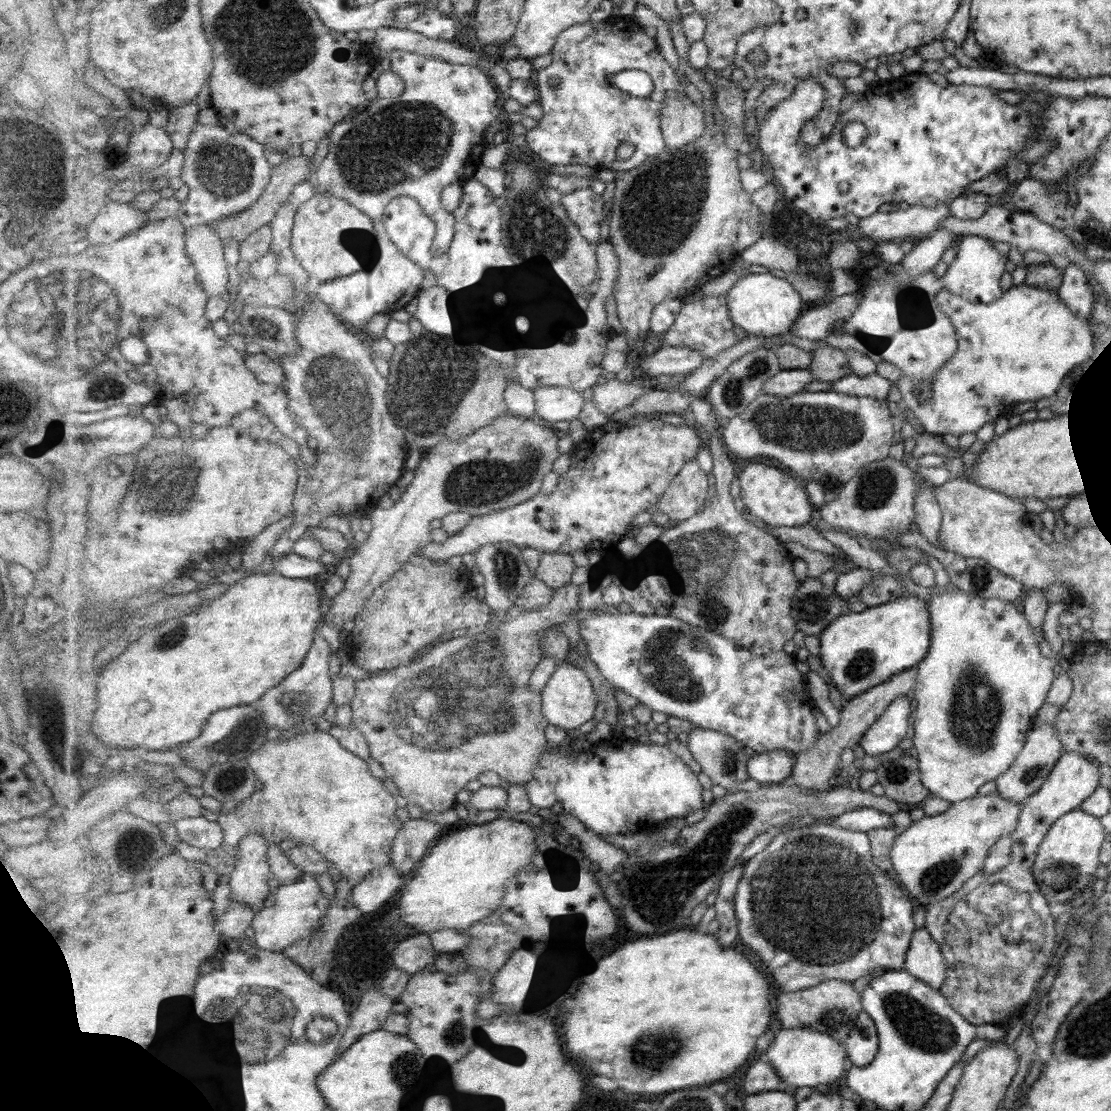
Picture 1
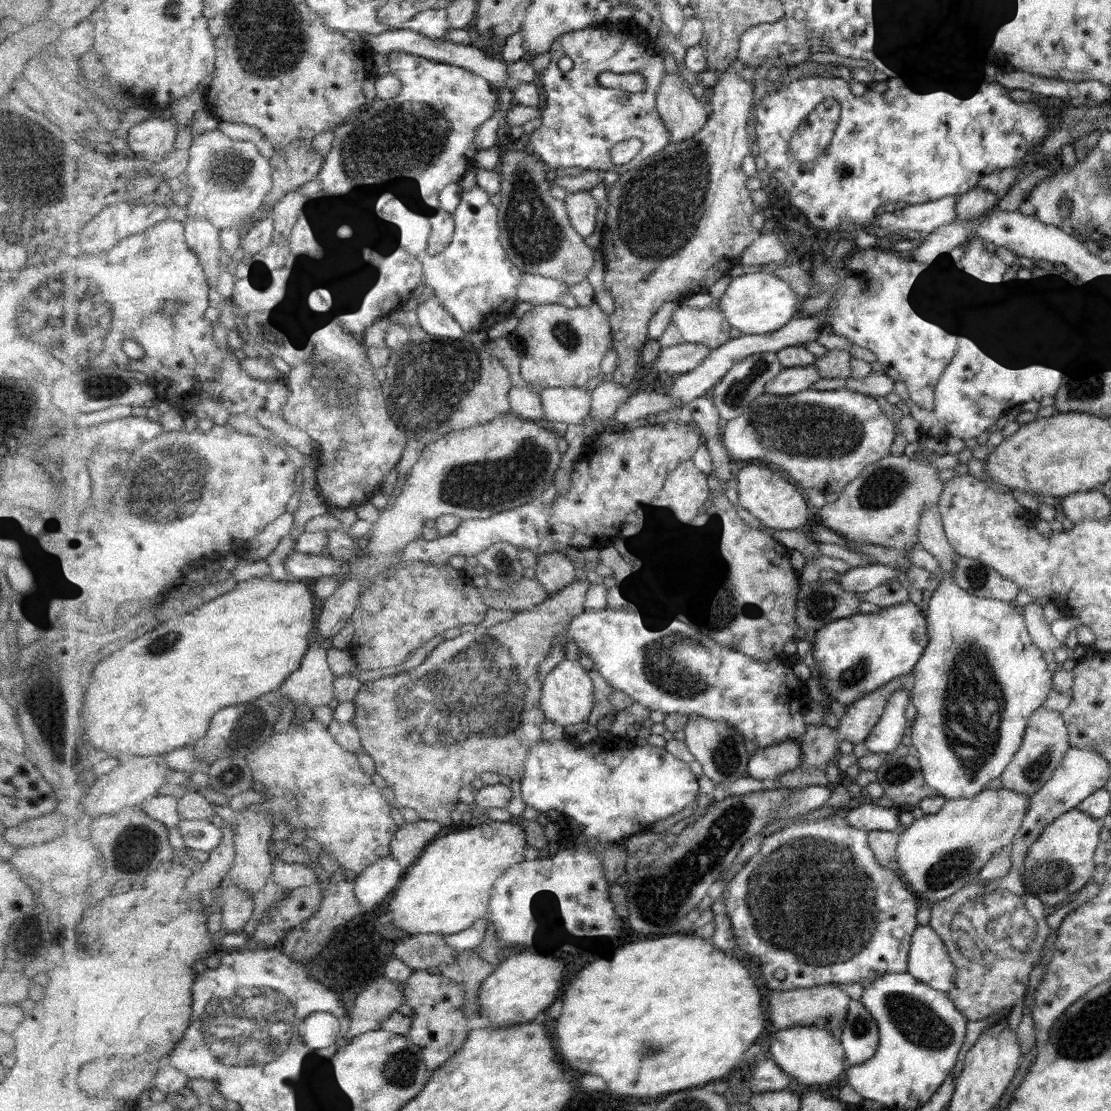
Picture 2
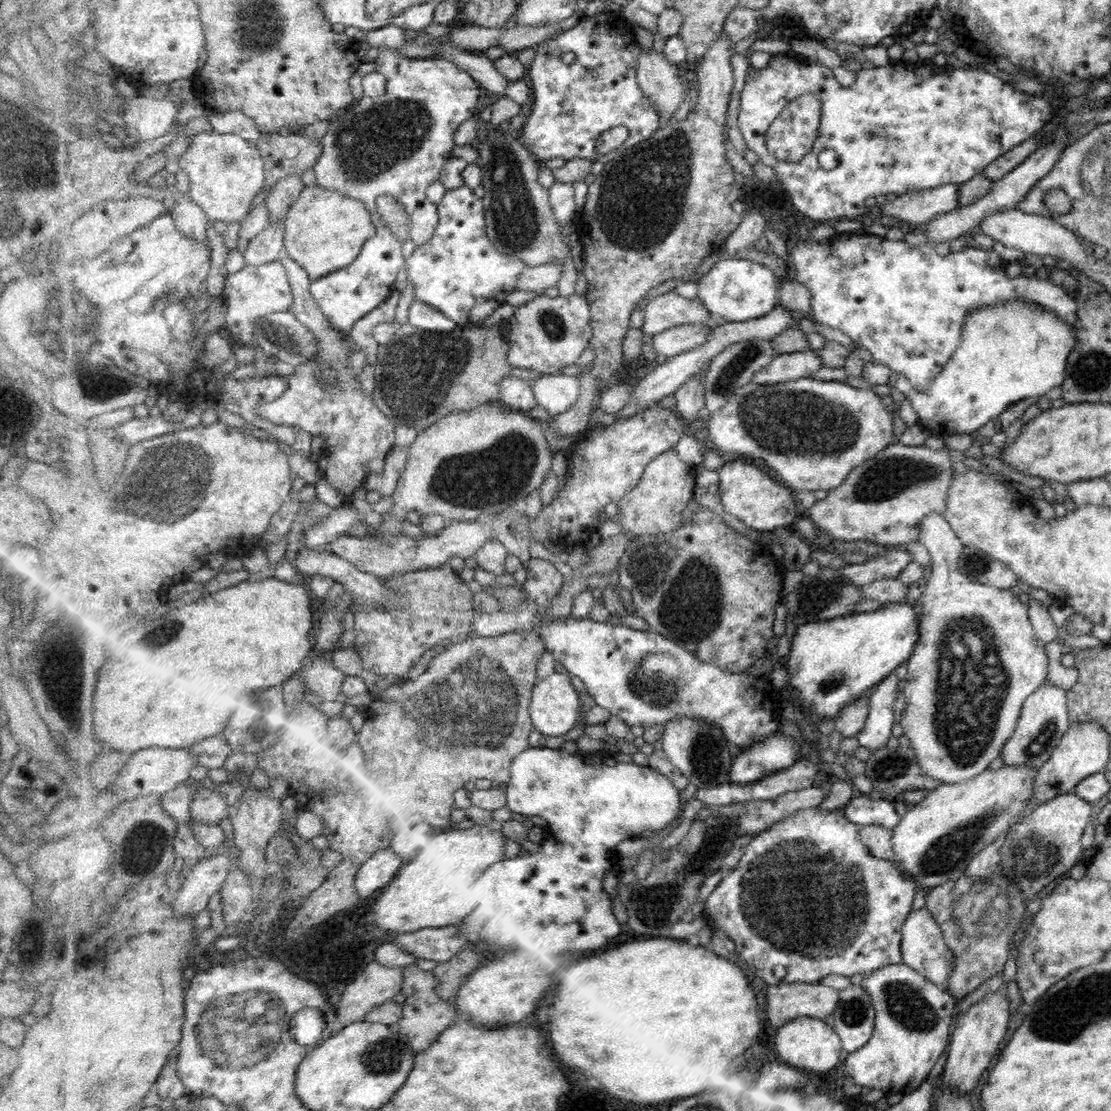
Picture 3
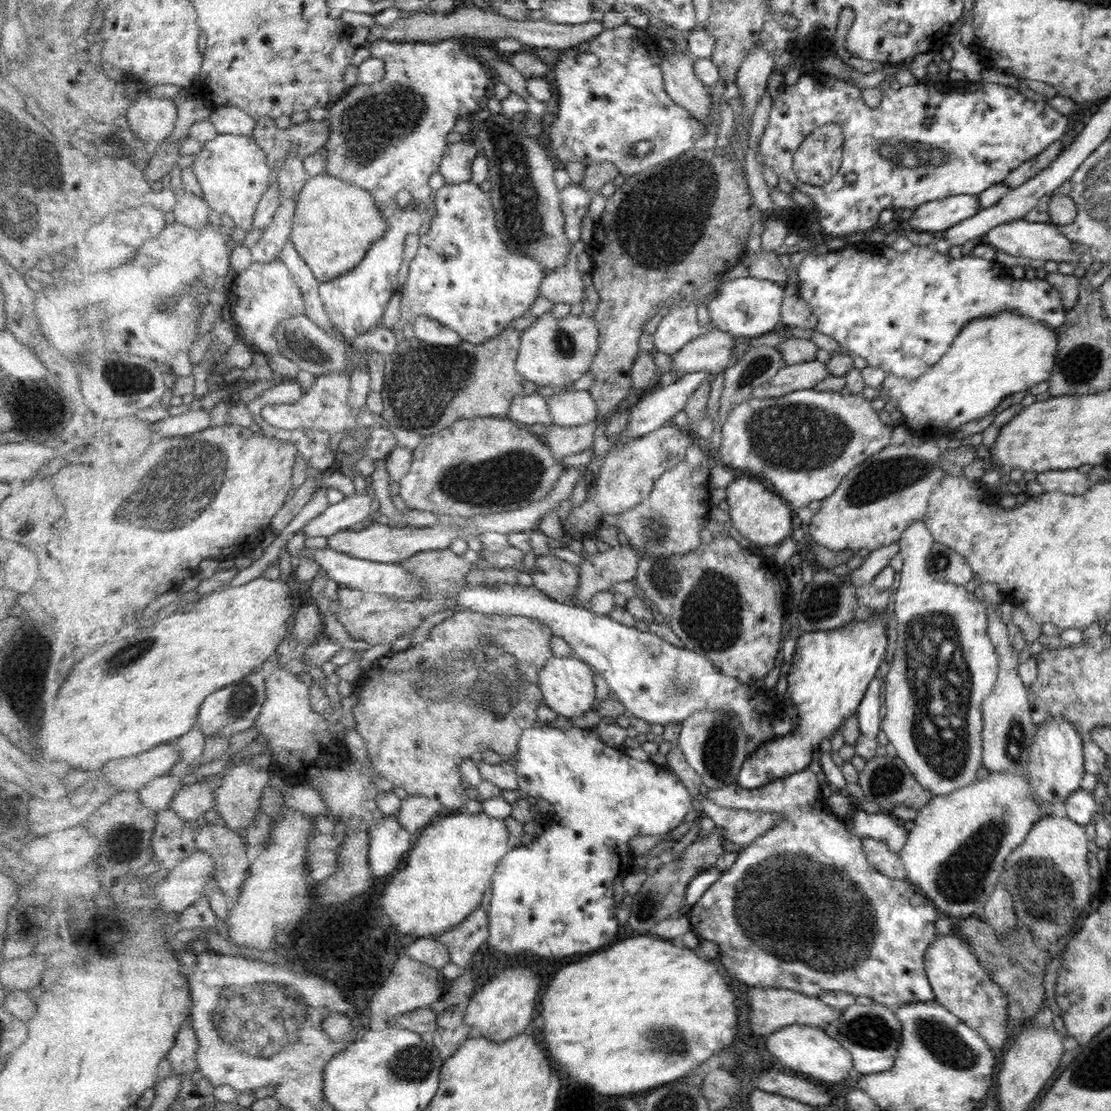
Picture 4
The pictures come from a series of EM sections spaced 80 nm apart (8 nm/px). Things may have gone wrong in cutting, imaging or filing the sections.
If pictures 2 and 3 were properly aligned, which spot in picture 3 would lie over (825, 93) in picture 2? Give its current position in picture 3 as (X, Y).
(811, 81)

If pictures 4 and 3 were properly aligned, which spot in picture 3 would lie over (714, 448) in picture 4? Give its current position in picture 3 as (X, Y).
(706, 432)

